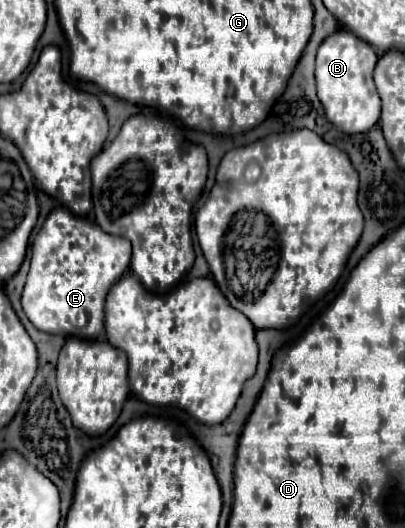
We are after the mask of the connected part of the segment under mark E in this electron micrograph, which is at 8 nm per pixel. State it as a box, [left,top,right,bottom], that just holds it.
[22,207,130,339]

